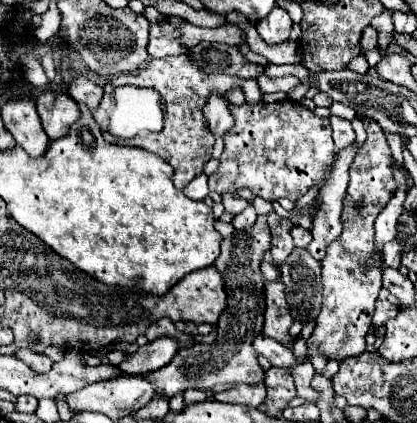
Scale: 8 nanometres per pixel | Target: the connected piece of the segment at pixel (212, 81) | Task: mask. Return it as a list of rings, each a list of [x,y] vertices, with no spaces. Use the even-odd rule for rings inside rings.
[[[187,54],[169,56],[169,58],[161,58],[161,60],[149,60],[149,64],[145,68],[137,70],[137,74],[127,74],[125,84],[153,88],[165,100],[165,126],[163,126],[163,130],[157,134],[149,134],[147,138],[131,140],[131,144],[141,146],[141,148],[157,154],[165,162],[169,162],[175,170],[175,188],[179,188],[179,190],[185,188],[195,176],[199,176],[203,172],[203,166],[211,160],[215,136],[209,134],[203,112],[201,112],[209,94],[227,92],[233,86],[239,85],[248,104],[258,104],[262,101],[263,96],[255,79],[240,79],[221,73],[203,74],[201,70],[197,70],[189,62]]]

